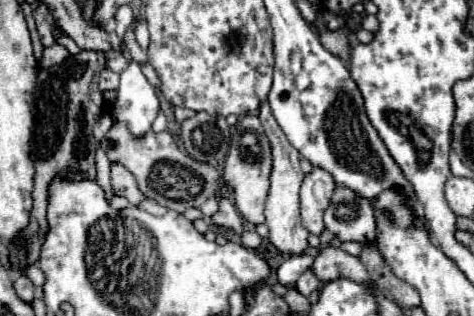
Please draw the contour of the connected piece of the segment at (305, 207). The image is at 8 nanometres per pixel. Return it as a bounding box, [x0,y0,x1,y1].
[300,167,334,235]

